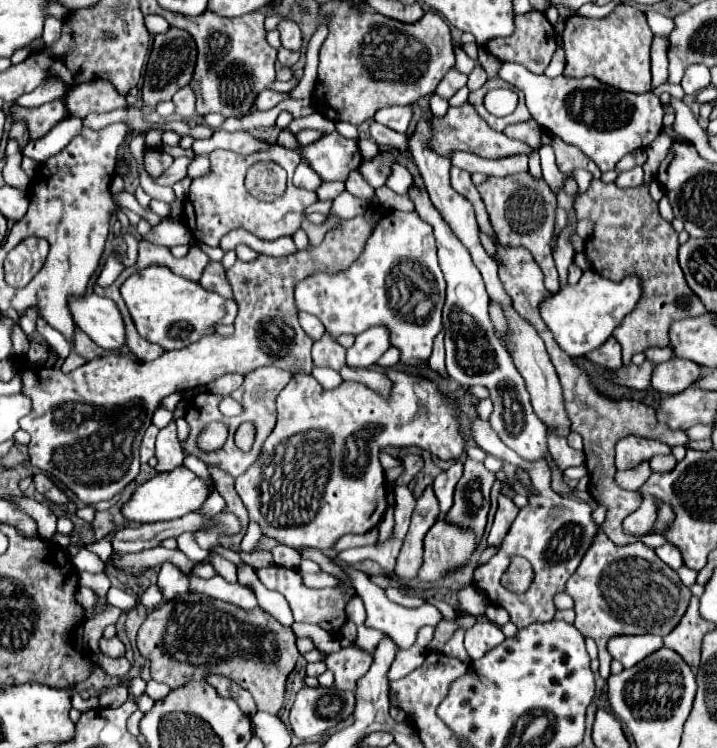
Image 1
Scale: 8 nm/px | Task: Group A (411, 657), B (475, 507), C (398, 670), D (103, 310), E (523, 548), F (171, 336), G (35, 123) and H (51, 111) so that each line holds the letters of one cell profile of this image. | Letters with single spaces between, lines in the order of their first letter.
A C
B
D
E
F
G H

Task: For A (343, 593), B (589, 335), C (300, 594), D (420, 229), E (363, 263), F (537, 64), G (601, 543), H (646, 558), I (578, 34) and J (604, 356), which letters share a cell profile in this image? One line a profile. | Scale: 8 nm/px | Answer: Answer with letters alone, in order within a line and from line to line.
A C
B
D E
F
G H
I
J

